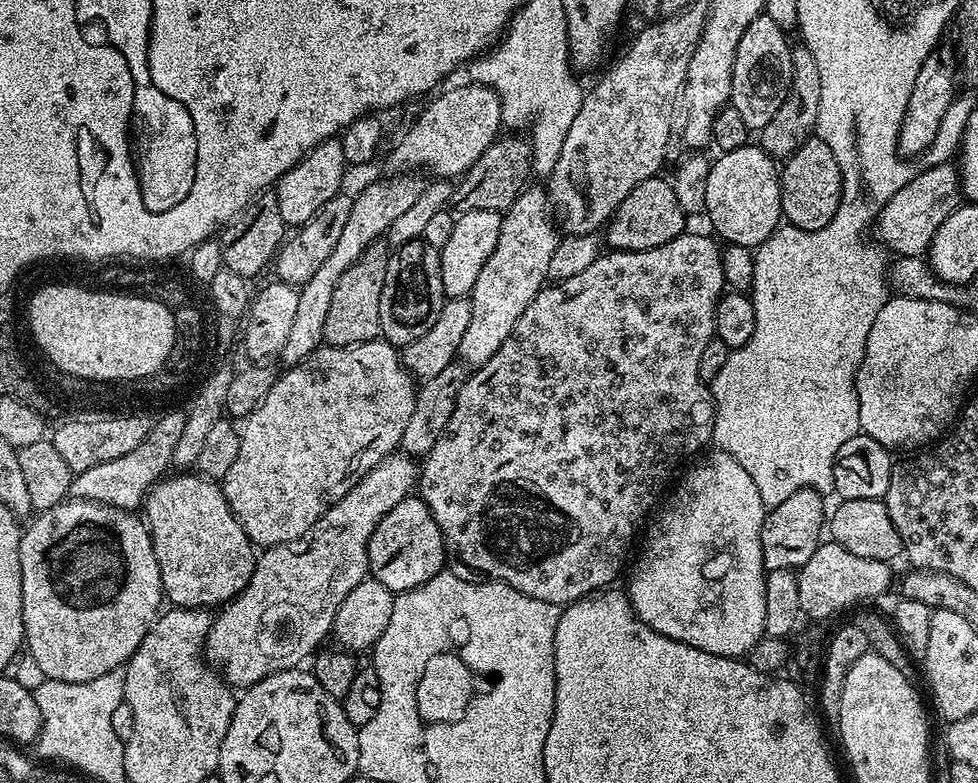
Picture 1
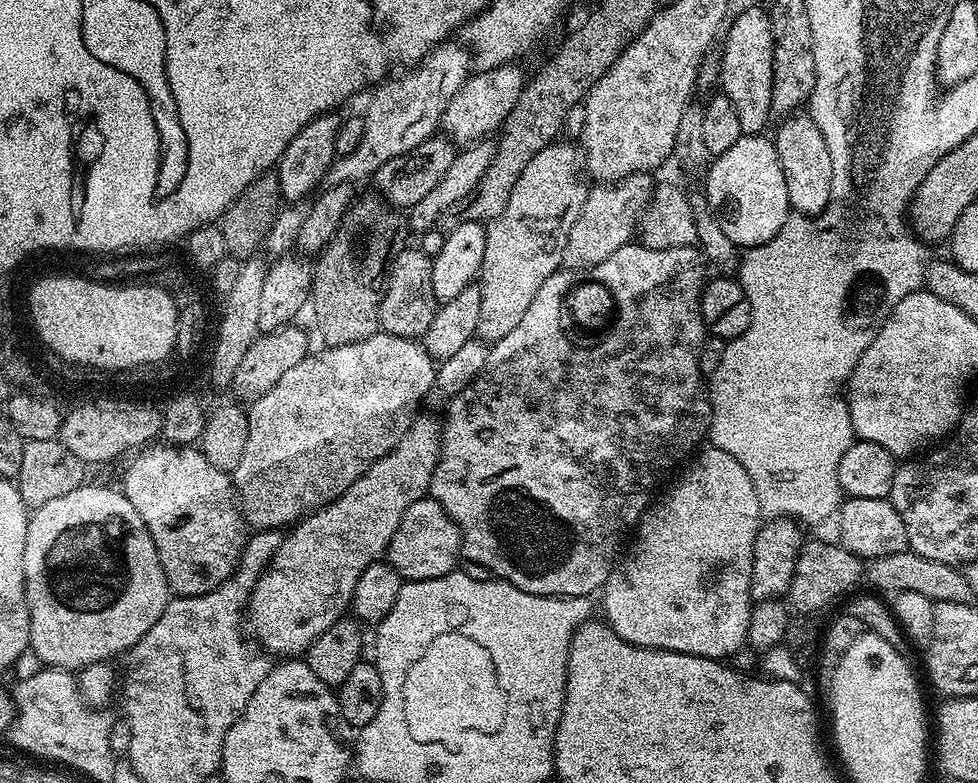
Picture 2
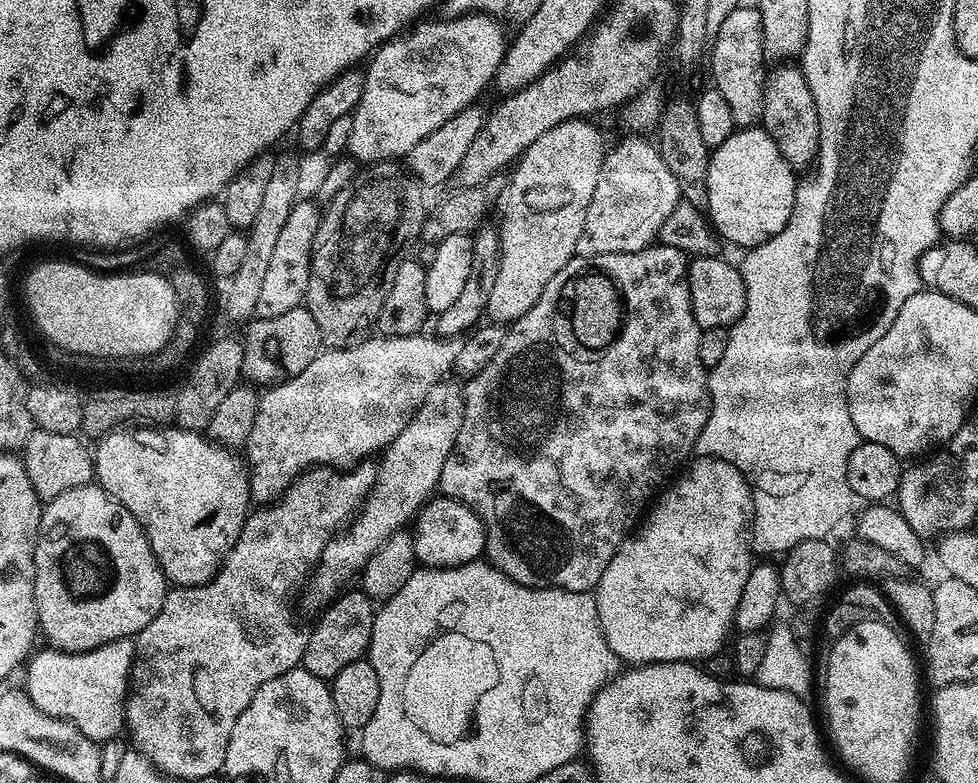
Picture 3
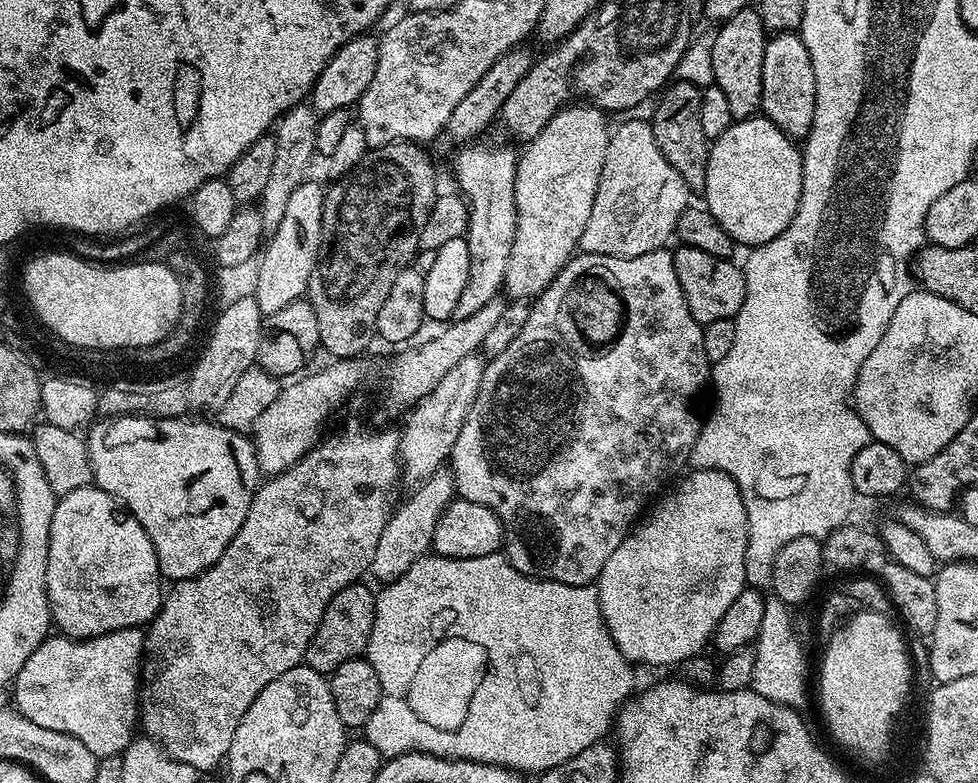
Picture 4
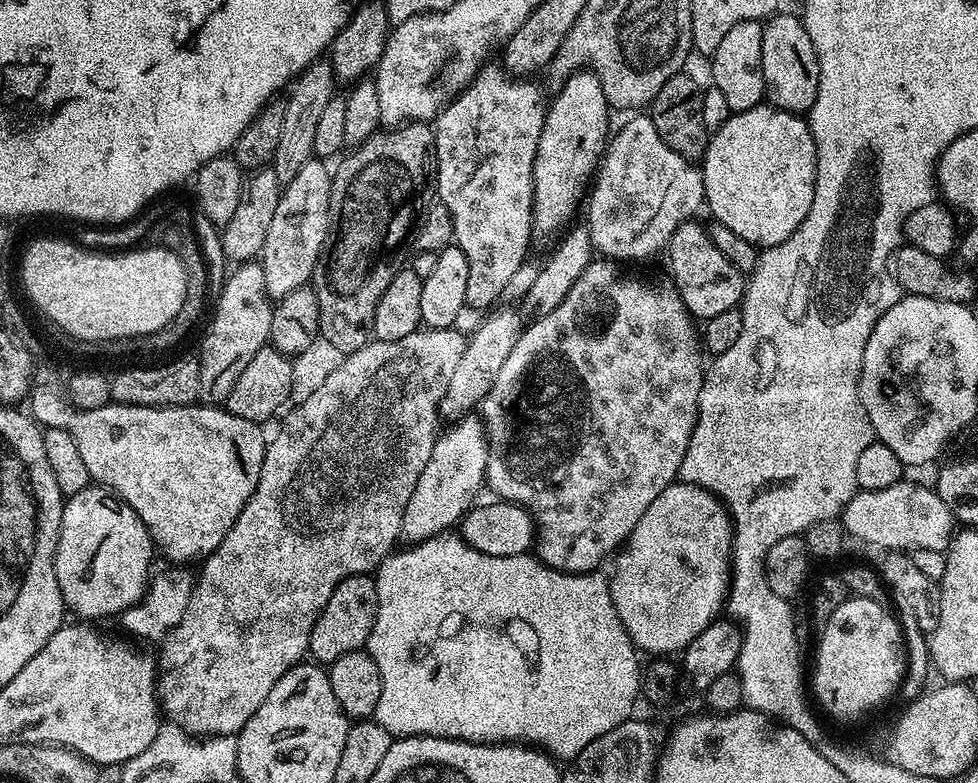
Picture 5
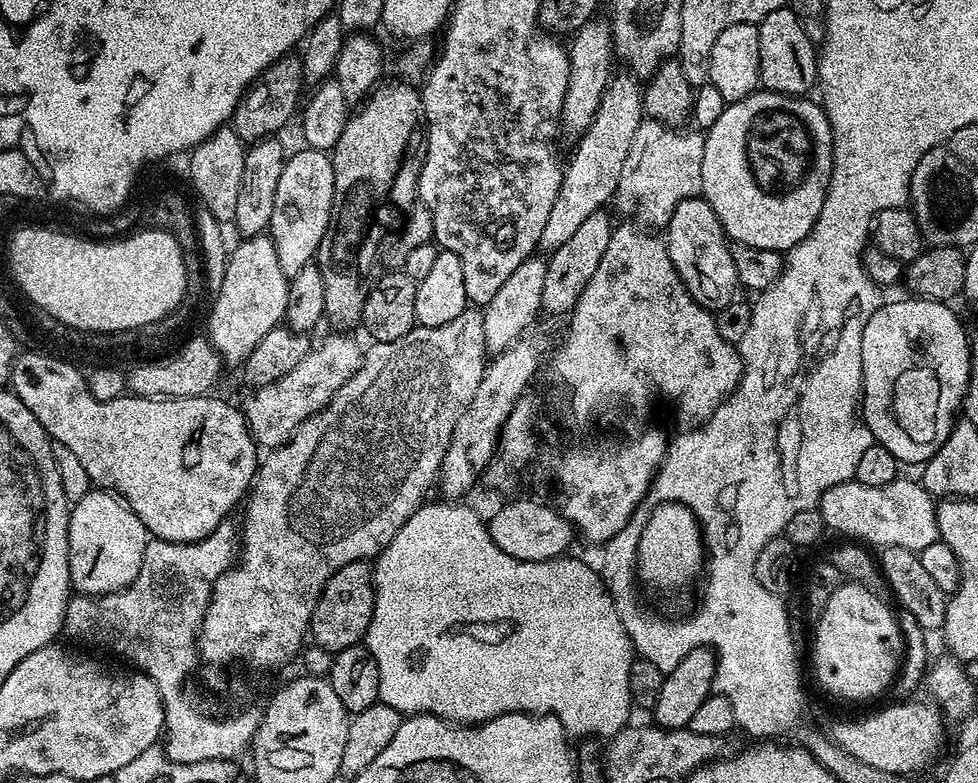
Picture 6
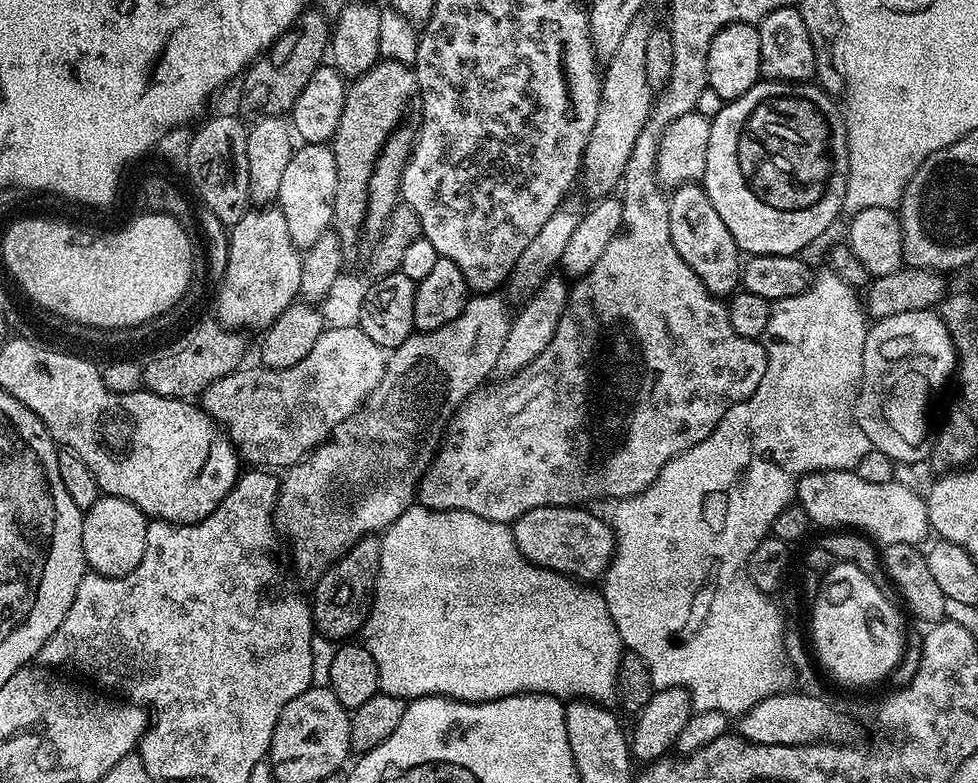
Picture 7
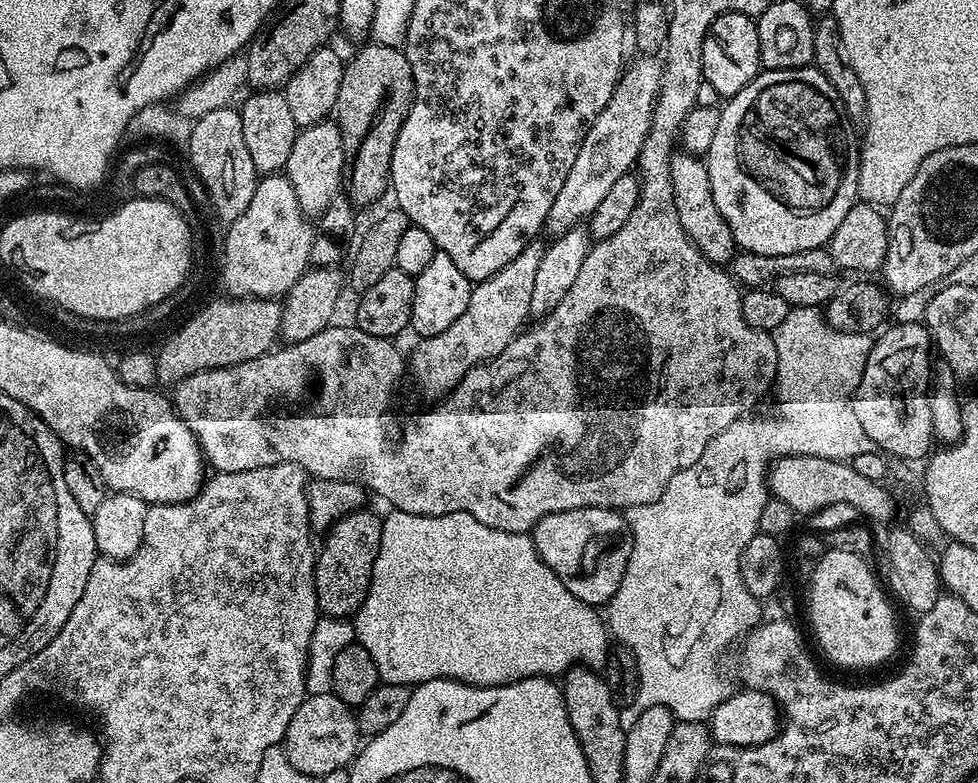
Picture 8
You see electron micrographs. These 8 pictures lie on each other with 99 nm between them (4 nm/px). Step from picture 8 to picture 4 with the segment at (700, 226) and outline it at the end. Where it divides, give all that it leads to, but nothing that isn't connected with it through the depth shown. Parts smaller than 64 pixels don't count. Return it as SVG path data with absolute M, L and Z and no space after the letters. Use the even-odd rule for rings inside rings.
M683 245L672 252L674 270L678 270L678 282L682 286L682 294L686 298L686 306L690 306L690 314L700 325L719 320L731 320L742 310L742 302L746 294L744 273L739 267L732 265L731 259L714 257L706 250L695 249L694 246Z

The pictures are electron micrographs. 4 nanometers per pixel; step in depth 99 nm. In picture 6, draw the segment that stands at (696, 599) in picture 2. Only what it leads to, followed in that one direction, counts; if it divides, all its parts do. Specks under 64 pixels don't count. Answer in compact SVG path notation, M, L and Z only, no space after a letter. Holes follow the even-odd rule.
M658 504L649 511L648 521L636 551L636 574L641 585L660 592L676 592L701 579L706 567L704 534L700 522L685 504Z

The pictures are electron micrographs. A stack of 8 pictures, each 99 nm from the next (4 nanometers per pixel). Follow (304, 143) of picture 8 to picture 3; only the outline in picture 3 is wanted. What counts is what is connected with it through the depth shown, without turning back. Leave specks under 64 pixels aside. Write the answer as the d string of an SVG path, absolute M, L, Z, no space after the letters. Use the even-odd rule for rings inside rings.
M297 200L294 210L290 210L290 218L286 218L282 225L280 237L270 257L270 267L262 277L262 291L258 294L256 307L256 316L259 318L278 318L278 314L286 314L286 310L294 310L304 304L304 295L310 282L312 247L322 215L321 209L309 200Z

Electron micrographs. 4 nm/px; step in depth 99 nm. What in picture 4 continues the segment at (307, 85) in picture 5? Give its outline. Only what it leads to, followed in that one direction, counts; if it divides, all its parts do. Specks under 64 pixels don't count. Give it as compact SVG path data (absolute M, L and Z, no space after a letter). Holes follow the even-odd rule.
M305 102L302 104L295 104L289 112L284 113L280 117L278 123L274 128L274 135L276 137L276 145L278 151L274 154L274 163L270 166L270 179L266 181L266 190L262 190L258 201L258 207L262 214L262 226L265 233L272 233L278 230L278 222L282 222L282 214L286 210L286 206L290 203L290 194L294 194L294 190L298 190L298 186L304 183L306 173L304 171L308 168L308 159L314 156L316 152L316 122L318 113L314 111L311 103Z

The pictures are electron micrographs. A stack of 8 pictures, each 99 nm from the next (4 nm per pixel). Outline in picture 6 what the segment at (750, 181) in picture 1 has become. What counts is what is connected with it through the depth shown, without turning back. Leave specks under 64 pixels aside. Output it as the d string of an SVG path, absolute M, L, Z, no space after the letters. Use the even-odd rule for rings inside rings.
M757 90L751 92L746 98L731 101L722 110L718 122L714 122L714 126L706 129L700 191L703 200L711 206L714 214L718 214L718 222L724 227L724 235L728 237L729 241L784 254L787 253L789 248L793 248L798 242L802 242L802 238L806 238L806 234L810 234L814 222L818 222L818 216L822 214L823 203L826 202L828 197L828 187L832 177L832 127L823 107L819 103L815 104L814 101L808 99L812 98L787 96L785 92Z

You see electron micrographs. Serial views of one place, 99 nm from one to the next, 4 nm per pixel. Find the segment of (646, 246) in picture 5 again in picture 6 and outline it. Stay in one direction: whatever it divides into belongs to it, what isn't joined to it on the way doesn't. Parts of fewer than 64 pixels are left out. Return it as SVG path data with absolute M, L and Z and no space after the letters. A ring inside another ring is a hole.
M651 118L642 120L634 134L614 197L614 205L628 215L625 217L635 217L641 225L660 230L670 222L678 202L701 195L704 136L696 130L684 131L688 130L669 128Z

